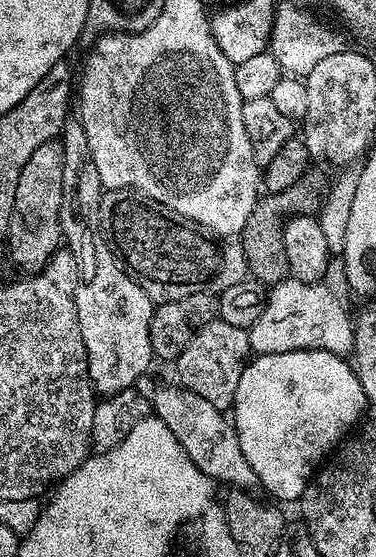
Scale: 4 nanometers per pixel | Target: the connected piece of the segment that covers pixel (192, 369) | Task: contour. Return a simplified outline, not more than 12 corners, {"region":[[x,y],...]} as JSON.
{"region":[[214,320],[175,360],[180,385],[225,412],[249,332]]}

